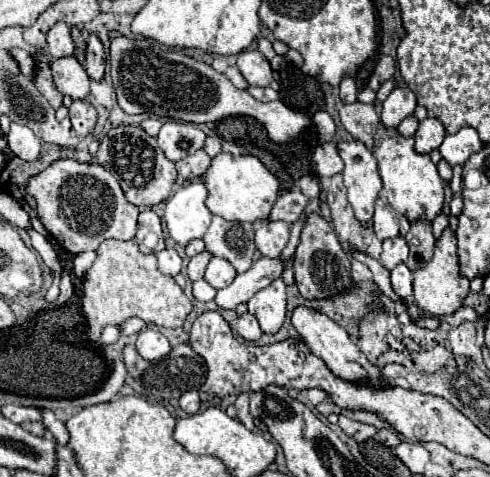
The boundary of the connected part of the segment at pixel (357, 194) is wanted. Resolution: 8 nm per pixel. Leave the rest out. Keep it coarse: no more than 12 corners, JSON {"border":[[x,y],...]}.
{"border":[[357,139],[339,141],[347,199],[371,225],[381,191],[377,159]]}

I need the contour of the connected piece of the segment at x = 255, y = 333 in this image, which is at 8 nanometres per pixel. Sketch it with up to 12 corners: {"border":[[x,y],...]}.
{"border":[[251,313],[239,317],[237,333],[245,341],[257,341],[263,335]]}

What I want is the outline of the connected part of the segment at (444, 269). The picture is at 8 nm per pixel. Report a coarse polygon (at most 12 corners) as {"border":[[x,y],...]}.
{"border":[[445,229],[433,259],[413,273],[413,297],[429,315],[451,315],[469,295],[457,239]]}

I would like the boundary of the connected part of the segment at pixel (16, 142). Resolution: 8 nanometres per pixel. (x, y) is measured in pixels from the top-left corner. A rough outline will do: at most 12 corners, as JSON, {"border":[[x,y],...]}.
{"border":[[11,123],[11,151],[35,161],[41,139],[25,125]]}

